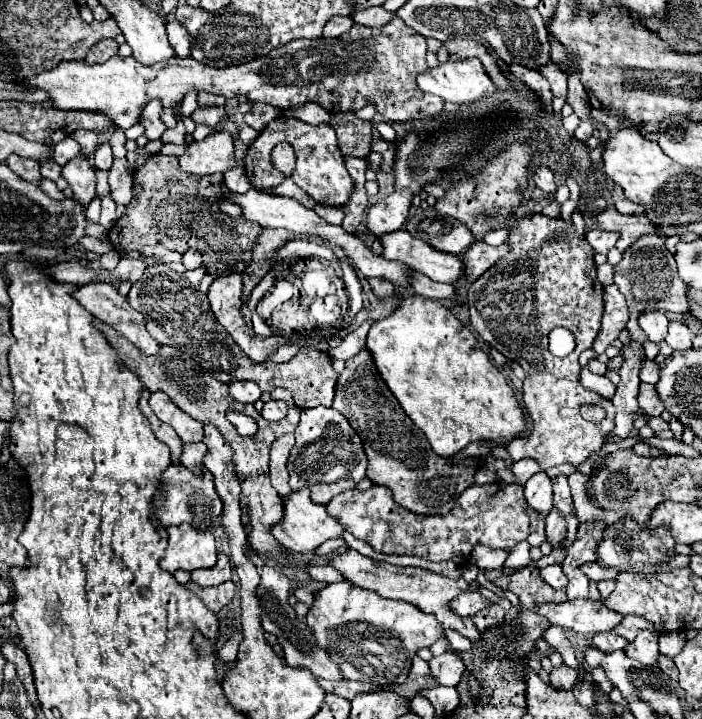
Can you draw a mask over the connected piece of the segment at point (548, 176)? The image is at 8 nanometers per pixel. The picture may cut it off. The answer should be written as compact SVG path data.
M537 166L533 170L533 182L537 184L537 188L541 188L545 194L553 194L557 190L555 180L553 180L553 172L547 166Z

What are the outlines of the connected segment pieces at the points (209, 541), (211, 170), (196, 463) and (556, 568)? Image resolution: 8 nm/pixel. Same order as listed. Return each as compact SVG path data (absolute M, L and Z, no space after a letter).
M189 524L167 526L169 546L165 556L159 560L159 566L167 572L187 570L193 572L197 568L211 568L217 562L215 538L211 532L199 532Z
M213 132L201 142L193 142L183 156L179 156L181 170L191 174L215 174L235 168L233 136L229 132Z
M183 442L181 446L181 464L183 466L189 466L193 470L201 470L203 466L203 456L205 456L205 450L207 446L203 442Z
M559 564L541 568L541 578L543 578L549 586L553 586L553 588L565 588L565 586L567 586L567 578L565 578L565 574L563 574L563 570L561 570Z

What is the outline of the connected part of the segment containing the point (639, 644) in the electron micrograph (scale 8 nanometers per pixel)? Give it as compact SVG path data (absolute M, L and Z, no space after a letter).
M641 630L637 634L637 638L633 642L629 642L625 646L625 654L629 658L635 658L639 662L643 662L645 666L657 666L657 656L659 656L659 648L657 648L657 634Z

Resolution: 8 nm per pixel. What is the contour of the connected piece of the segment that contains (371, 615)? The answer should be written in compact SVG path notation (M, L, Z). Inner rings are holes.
M333 582L327 584L321 590L313 592L313 604L307 612L307 626L313 630L317 644L325 646L325 650L329 650L329 656L333 658L333 662L337 662L341 666L341 670L345 670L345 676L349 680L369 680L375 682L379 686L387 684L387 682L405 682L411 670L411 658L417 654L419 648L431 646L433 642L437 642L441 636L445 636L443 626L437 622L435 616L425 614L421 610L417 610L413 604L407 604L403 600L385 600L383 596L379 596L377 592L369 592L357 586L349 586L349 582ZM365 640L373 640L379 644L379 650L365 650L363 642Z

